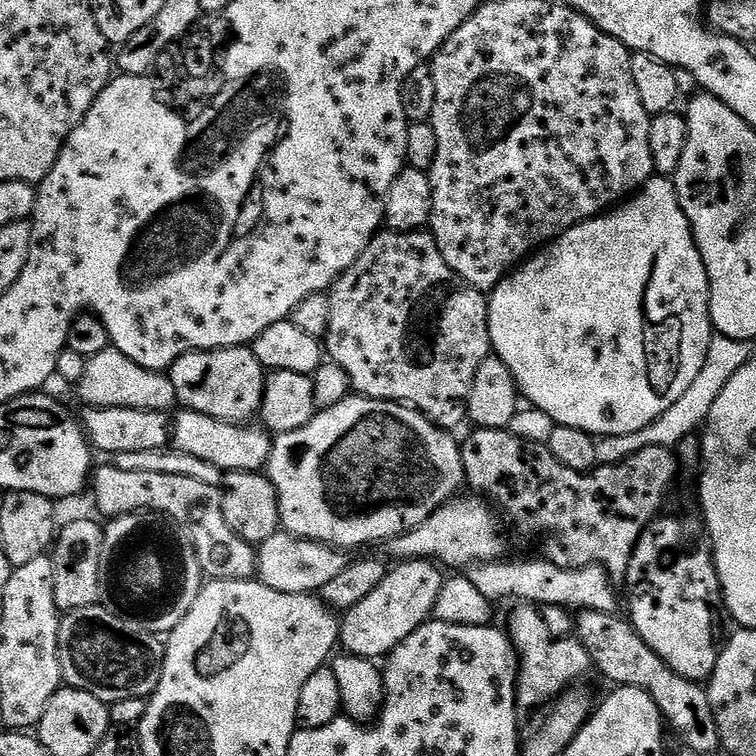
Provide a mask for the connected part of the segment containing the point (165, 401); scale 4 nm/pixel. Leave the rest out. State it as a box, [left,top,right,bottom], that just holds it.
[76,346,178,412]

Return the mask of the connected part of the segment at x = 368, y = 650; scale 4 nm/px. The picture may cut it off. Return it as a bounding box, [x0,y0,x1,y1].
[338,560,445,658]

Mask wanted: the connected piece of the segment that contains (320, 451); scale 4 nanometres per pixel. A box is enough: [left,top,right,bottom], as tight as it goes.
[266,394,465,550]

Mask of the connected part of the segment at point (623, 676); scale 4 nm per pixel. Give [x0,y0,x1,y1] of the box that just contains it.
[575,609,721,752]

